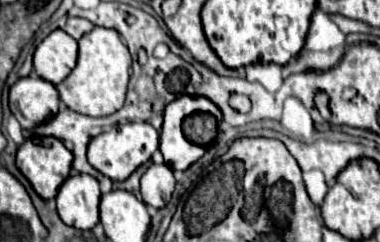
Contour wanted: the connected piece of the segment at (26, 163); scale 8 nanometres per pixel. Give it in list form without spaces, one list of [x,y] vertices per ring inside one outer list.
[[[30,137],[18,147],[16,165],[44,199],[54,199],[72,169],[72,153],[60,139]]]

